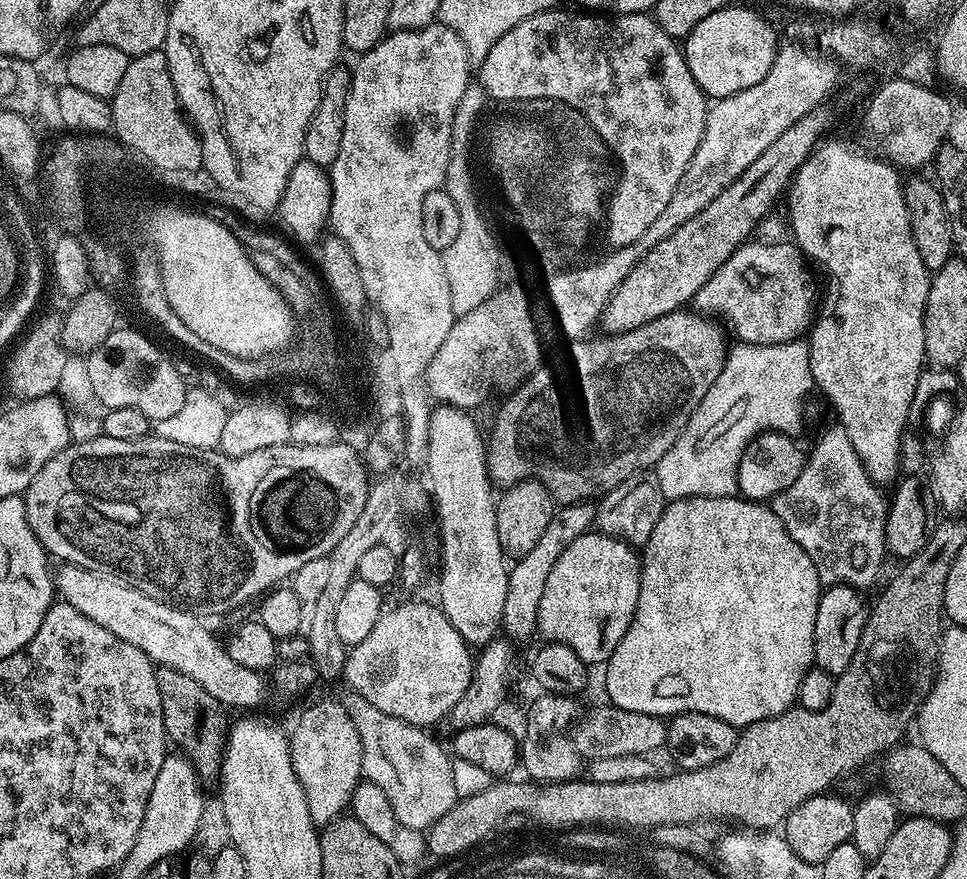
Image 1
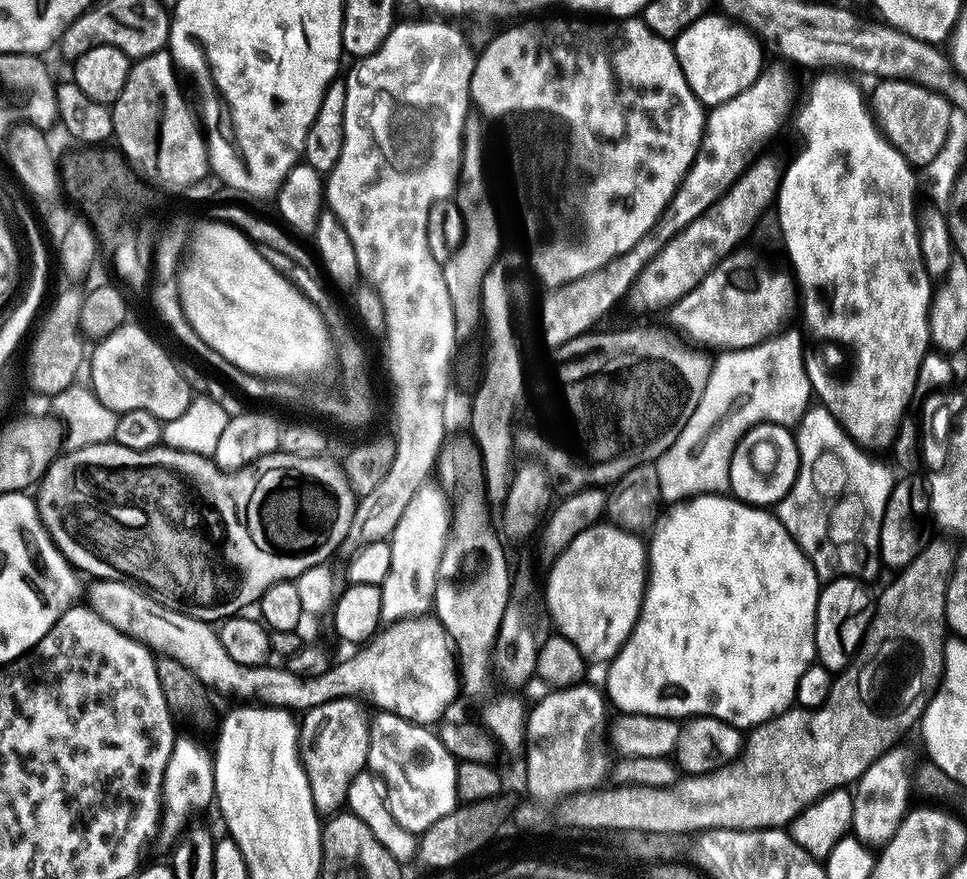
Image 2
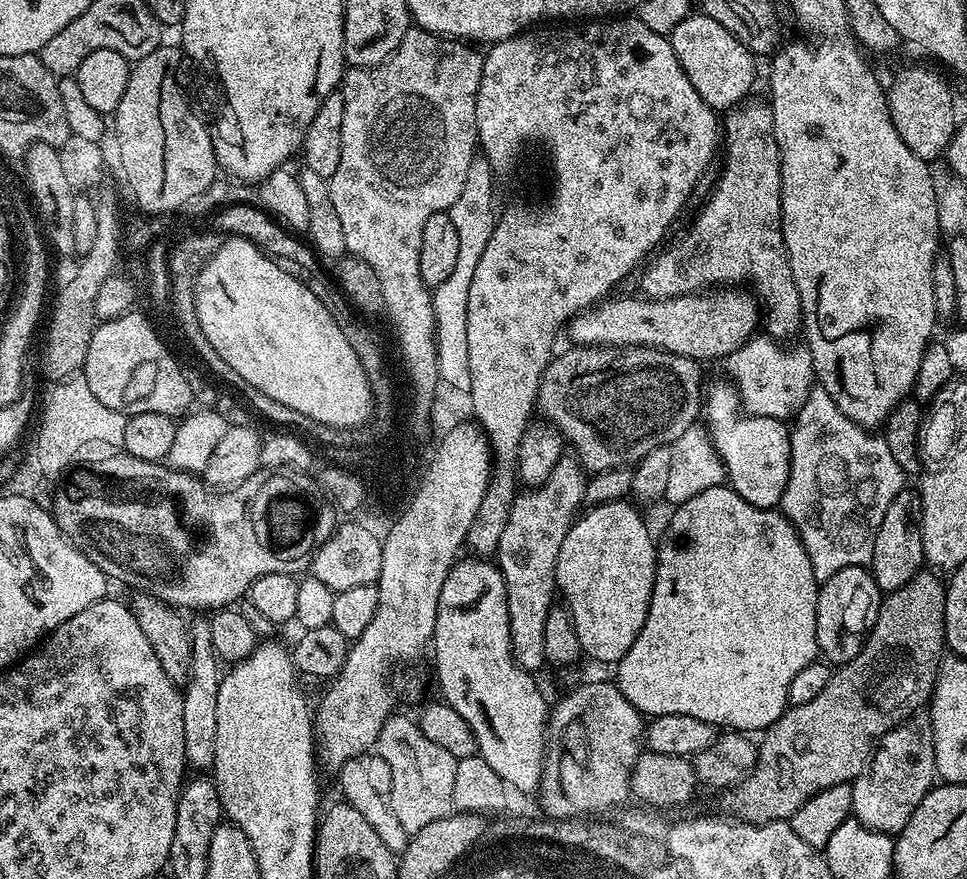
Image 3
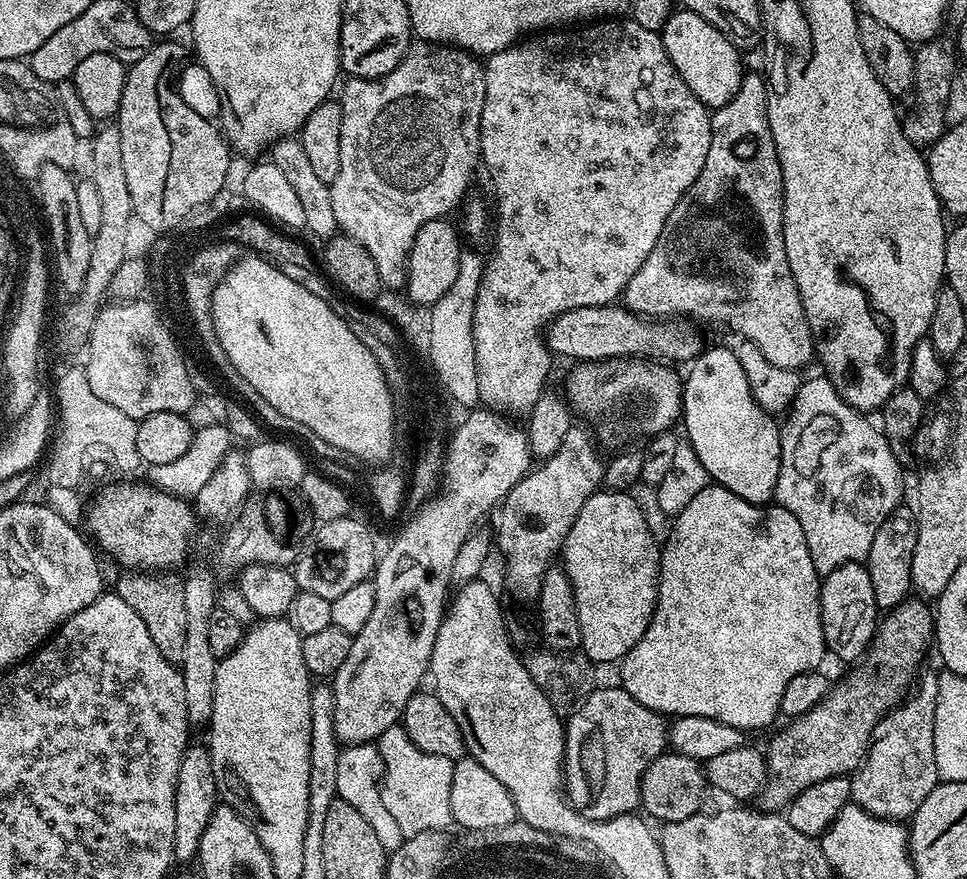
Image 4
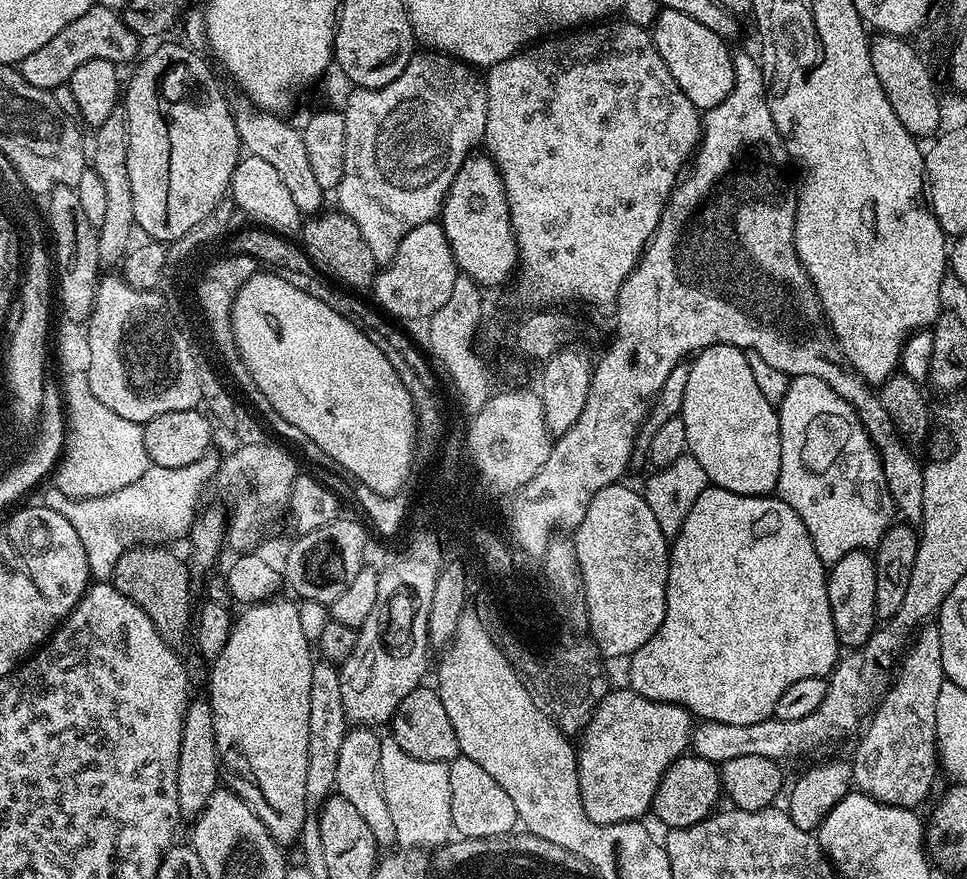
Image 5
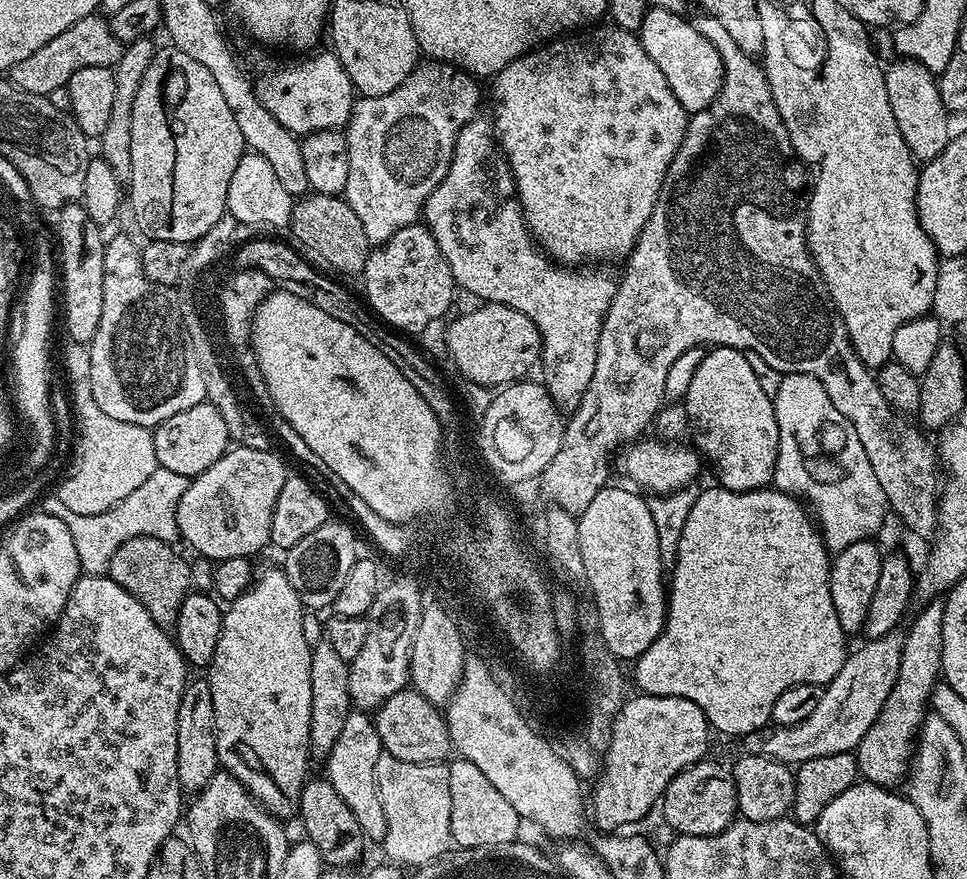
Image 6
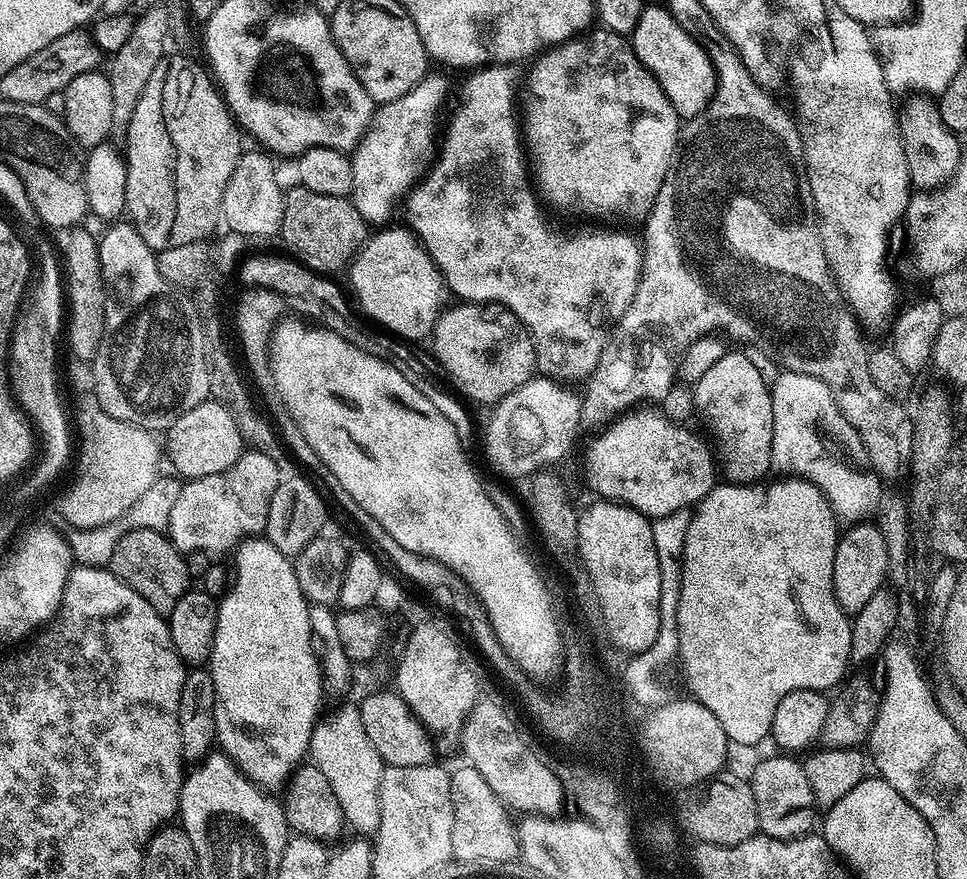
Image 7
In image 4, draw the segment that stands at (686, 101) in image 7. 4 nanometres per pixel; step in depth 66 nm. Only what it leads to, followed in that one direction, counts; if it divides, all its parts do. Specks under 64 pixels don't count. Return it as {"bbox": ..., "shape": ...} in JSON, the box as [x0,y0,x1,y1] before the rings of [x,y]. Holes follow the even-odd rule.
{"bbox":[662,11,746,110],"shape":[[[673,11],[672,17],[664,23],[662,35],[674,70],[678,70],[682,82],[690,86],[693,94],[709,110],[721,108],[734,98],[746,75],[746,68],[740,65],[741,49],[735,48],[718,30],[714,30],[706,18],[698,18],[698,14],[693,12]]]}

